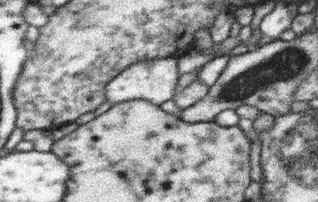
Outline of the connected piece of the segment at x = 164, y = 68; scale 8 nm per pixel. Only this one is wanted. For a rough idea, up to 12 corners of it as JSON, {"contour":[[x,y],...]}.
{"contour":[[177,56],[145,60],[112,78],[113,105],[174,100]]}

